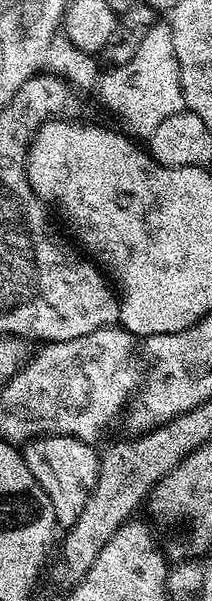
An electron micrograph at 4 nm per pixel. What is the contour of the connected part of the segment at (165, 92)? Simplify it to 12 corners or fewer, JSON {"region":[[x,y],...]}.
{"region":[[168,23],[100,77],[101,100],[148,134],[185,108]]}

